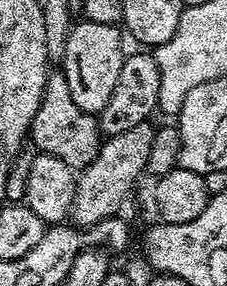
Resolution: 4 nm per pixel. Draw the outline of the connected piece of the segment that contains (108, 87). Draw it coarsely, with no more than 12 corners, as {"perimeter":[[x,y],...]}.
{"perimeter":[[115,25],[71,26],[62,72],[82,111],[99,115],[126,56]]}

